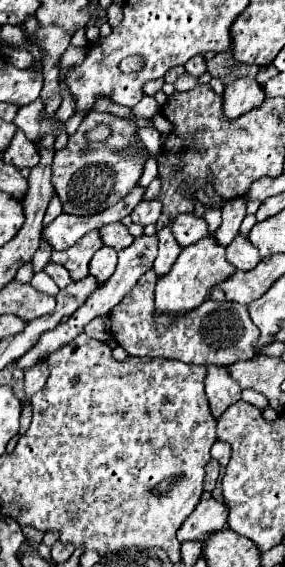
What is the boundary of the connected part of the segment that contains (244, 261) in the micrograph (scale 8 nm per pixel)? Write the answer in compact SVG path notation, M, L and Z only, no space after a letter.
M245 235L235 237L225 247L225 257L227 257L227 261L231 265L235 265L241 271L249 271L249 269L253 269L261 261L261 255L257 253L257 249L251 245L251 241Z

